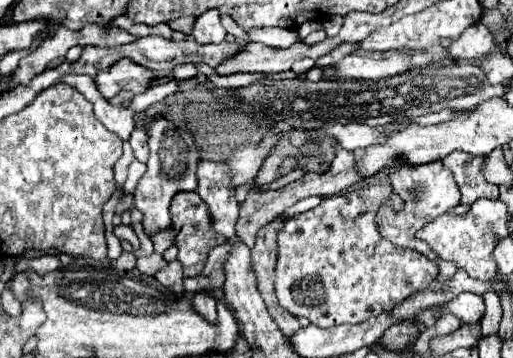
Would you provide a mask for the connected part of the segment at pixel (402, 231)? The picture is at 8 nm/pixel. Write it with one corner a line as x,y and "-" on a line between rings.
431,161
425,165
417,165
417,167
409,167
405,163
395,163
391,167
391,185
393,191
397,195
401,195
405,207
399,213
393,213
389,207
381,207
379,215
377,215
377,223
379,223
379,233
399,245
399,247
407,247
407,249
415,249
423,255
427,255
431,261
439,261
439,255
435,255
425,243
421,243
421,239
415,237
415,233
425,225
425,221
433,221
437,215
447,213
451,207
459,205
461,193
453,181
451,171
447,171
443,167
441,161

